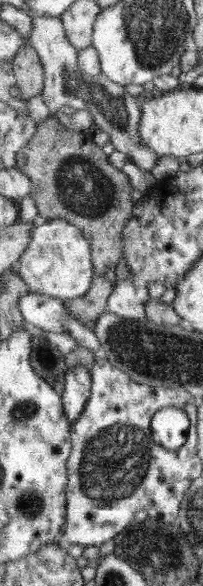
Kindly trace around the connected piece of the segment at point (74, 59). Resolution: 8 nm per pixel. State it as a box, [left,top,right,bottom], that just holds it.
[27,17,159,171]

